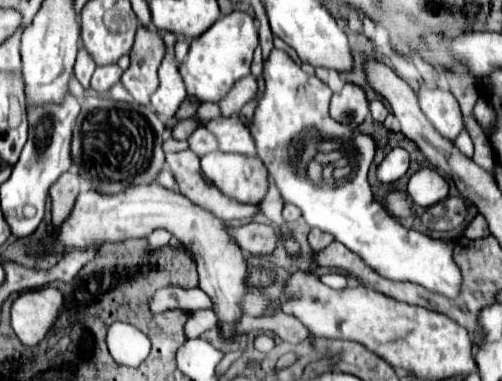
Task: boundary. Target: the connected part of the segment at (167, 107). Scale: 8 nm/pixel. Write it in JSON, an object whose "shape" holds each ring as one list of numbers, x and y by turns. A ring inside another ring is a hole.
{"shape":[[167,53,159,67,159,89,151,95,151,109,161,119,173,121,177,109,185,99,187,99,187,93,183,87,183,79,179,79,175,57]]}

